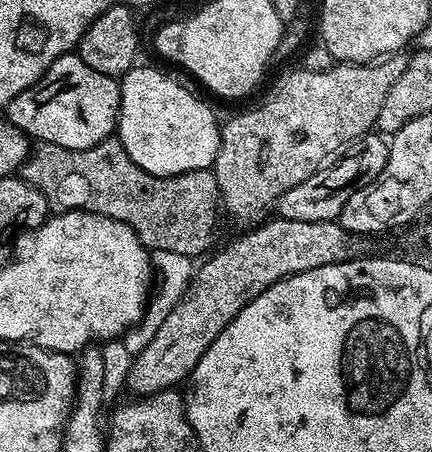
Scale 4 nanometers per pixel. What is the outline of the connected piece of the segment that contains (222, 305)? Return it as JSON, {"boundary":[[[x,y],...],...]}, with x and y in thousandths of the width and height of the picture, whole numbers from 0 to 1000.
{"boundary":[[[646,478],[632,485],[632,491],[604,489],[590,504],[576,507],[583,509],[576,518],[523,538],[509,555],[502,551],[484,560],[451,591],[421,664],[412,664],[412,673],[394,681],[394,699],[375,708],[375,726],[356,735],[356,752],[347,752],[347,761],[338,761],[338,770],[329,770],[329,779],[303,794],[306,812],[296,819],[296,854],[308,863],[303,867],[308,874],[331,876],[414,856],[442,830],[458,796],[468,796],[477,770],[495,761],[514,726],[523,726],[523,717],[532,717],[532,708],[542,708],[542,699],[551,699],[551,690],[560,690],[560,681],[579,673],[588,655],[616,646],[625,628],[708,602],[718,593],[745,593],[755,584],[775,580],[808,580],[815,571],[831,571],[845,560],[845,529],[831,518],[813,518],[801,504],[792,504],[785,489],[662,487]]]}

